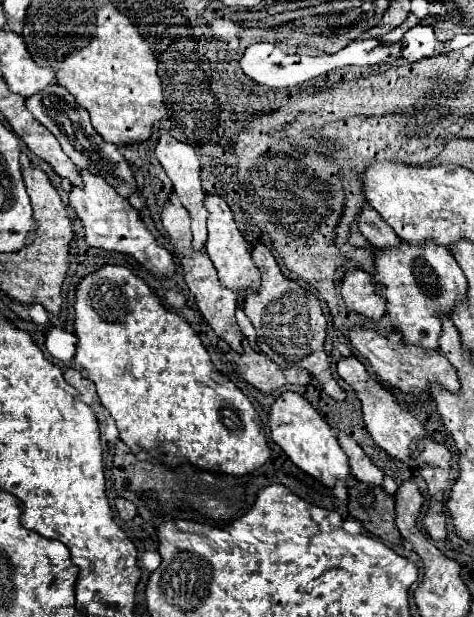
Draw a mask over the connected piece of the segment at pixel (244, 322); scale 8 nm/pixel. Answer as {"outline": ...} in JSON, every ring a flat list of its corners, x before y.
{"outline":[[241,307,237,309,237,323,239,323,239,327,241,327,241,331,243,331,243,335,249,339,249,343,255,347,257,345,257,335,255,335,255,327,253,327,253,323,251,323,251,319,241,311]]}

